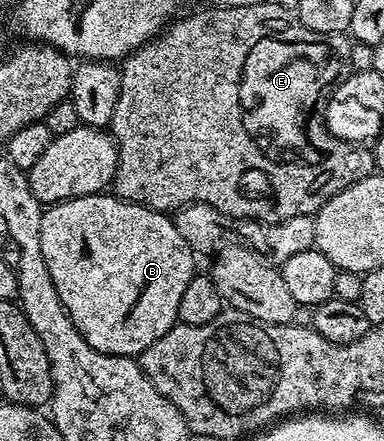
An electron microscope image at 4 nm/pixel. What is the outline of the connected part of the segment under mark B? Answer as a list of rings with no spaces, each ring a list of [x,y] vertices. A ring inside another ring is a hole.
[[[110,192],[101,194],[89,194],[79,198],[70,198],[67,202],[56,202],[47,205],[42,212],[40,224],[40,249],[44,252],[44,264],[48,264],[48,272],[52,272],[52,284],[56,284],[56,292],[60,292],[60,300],[72,320],[72,324],[88,340],[92,348],[96,348],[101,354],[121,354],[123,356],[140,356],[160,336],[164,336],[178,322],[178,309],[180,308],[180,296],[184,296],[184,288],[194,279],[196,267],[196,255],[190,246],[176,232],[173,221],[165,213],[157,210],[149,210],[146,206],[138,206],[134,202],[125,202],[124,199]]]

